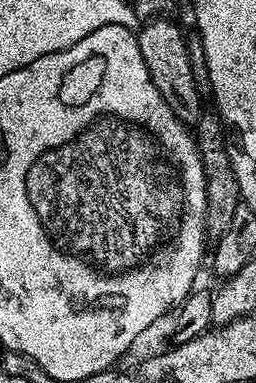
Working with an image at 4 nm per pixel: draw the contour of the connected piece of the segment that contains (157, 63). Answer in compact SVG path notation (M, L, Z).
M169 17L148 20L136 32L137 44L139 45L139 53L143 53L143 65L147 65L147 73L151 73L151 81L155 81L155 89L159 89L163 101L167 101L171 113L175 113L175 117L179 117L181 123L193 125L203 114L203 108L201 108L203 95L197 90L195 76L191 73L191 57L187 57L187 45L185 44L186 32L181 32L171 20L172 18Z

